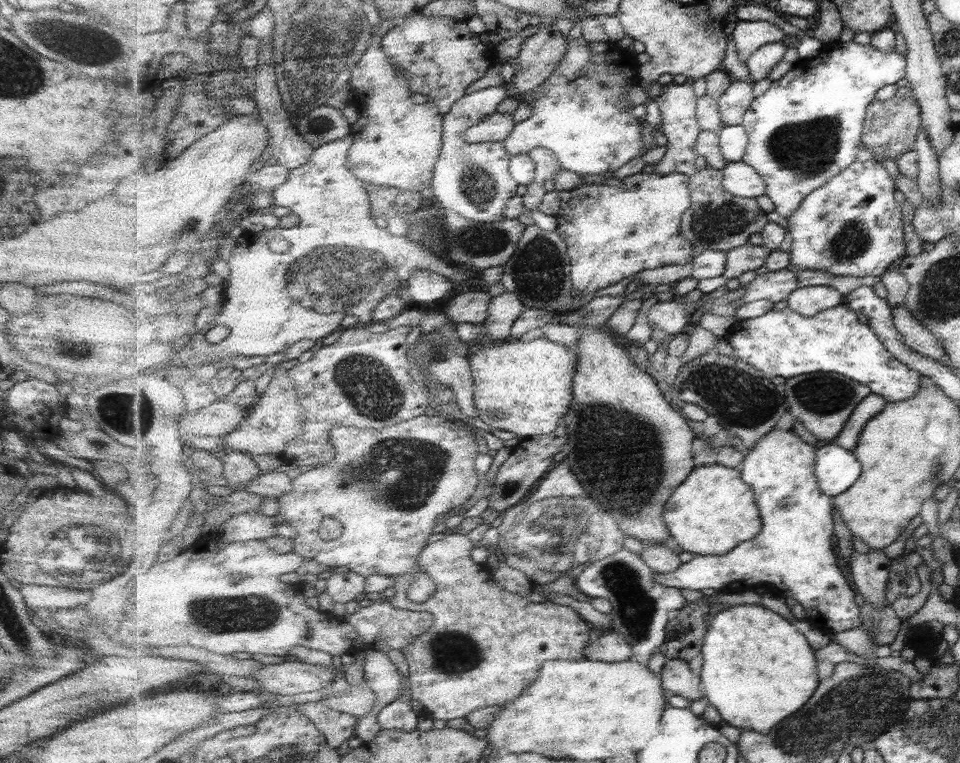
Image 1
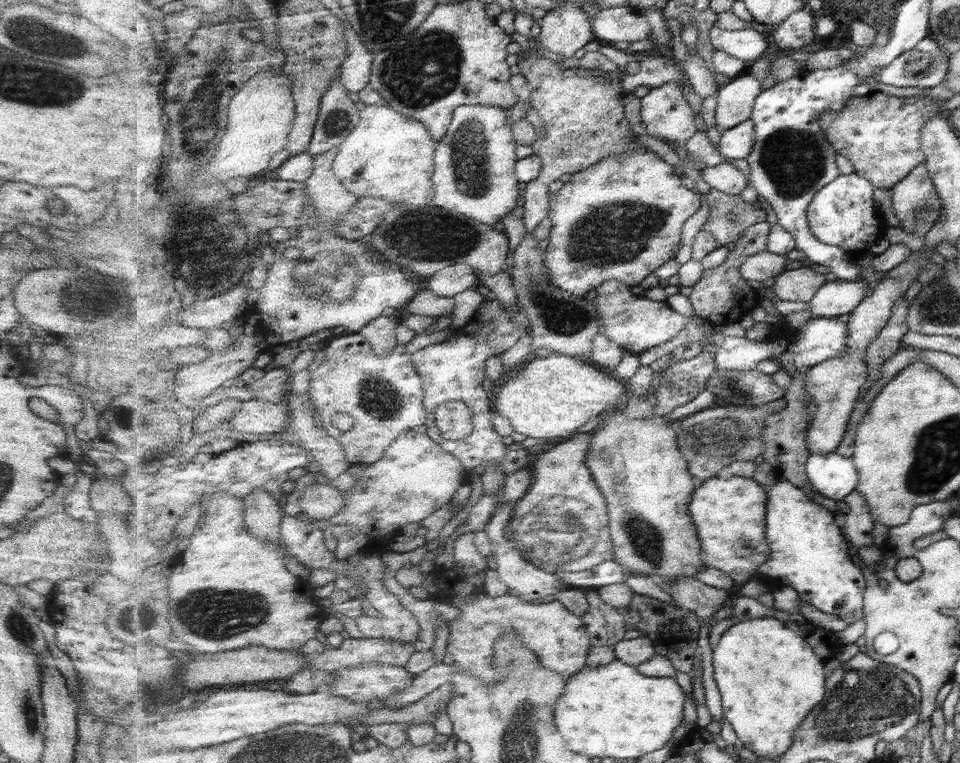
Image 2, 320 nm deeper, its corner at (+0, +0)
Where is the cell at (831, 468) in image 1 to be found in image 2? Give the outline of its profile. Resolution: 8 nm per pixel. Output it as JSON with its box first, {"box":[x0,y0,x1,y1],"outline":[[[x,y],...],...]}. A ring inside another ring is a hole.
{"box":[806,452,860,500],"outline":[[[838,452],[812,454],[808,458],[806,471],[811,484],[821,494],[835,500],[848,497],[860,481],[853,457],[847,458]]]}

